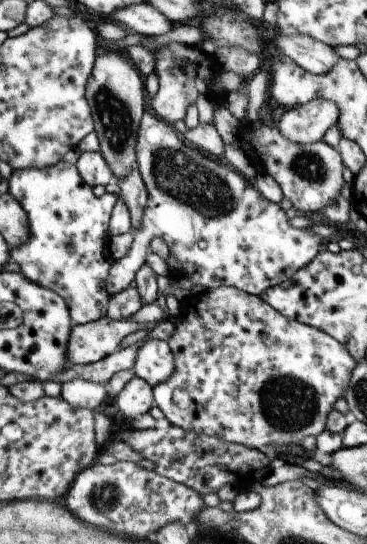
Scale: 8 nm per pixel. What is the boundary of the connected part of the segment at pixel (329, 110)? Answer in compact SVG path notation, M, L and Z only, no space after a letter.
M316 99L285 110L278 124L278 132L292 144L312 144L322 140L324 133L338 120L338 106L334 102Z

